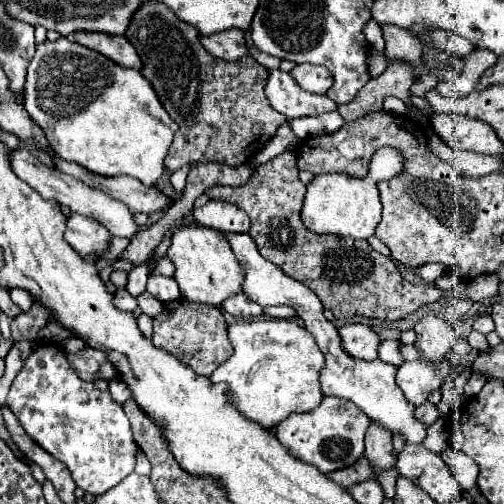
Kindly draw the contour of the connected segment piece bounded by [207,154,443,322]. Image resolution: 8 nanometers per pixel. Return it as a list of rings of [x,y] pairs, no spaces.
[[[279,154],[259,166],[257,174],[243,186],[211,186],[207,196],[225,200],[243,208],[251,218],[249,236],[255,240],[263,258],[277,264],[287,276],[311,288],[321,304],[341,320],[343,316],[365,316],[379,320],[401,320],[421,306],[443,296],[439,288],[417,286],[401,278],[391,258],[375,252],[367,240],[343,238],[335,234],[315,234],[305,228],[299,218],[306,185],[297,176],[295,154]]]

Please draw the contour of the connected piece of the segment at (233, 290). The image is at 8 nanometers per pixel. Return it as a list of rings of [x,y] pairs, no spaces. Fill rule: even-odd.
[[[181,226],[171,240],[171,248],[167,256],[175,264],[175,282],[179,284],[181,296],[191,302],[205,302],[211,306],[219,306],[227,296],[241,292],[243,284],[243,268],[231,248],[227,244],[227,236],[221,230],[207,226]]]

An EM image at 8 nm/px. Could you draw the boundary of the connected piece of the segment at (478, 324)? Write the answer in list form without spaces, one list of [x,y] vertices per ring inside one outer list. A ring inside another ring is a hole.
[[[483,314],[483,316],[479,316],[479,318],[473,322],[473,330],[475,330],[475,332],[481,332],[481,334],[493,332],[493,328],[495,328],[495,324],[493,324],[493,320],[491,320],[489,314]]]

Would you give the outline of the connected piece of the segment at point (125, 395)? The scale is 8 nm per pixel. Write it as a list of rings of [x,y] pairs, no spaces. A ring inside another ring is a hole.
[[[113,378],[113,380],[109,382],[109,392],[111,392],[111,396],[113,396],[119,404],[131,398],[131,394],[127,392],[127,386],[125,386],[119,378]]]

